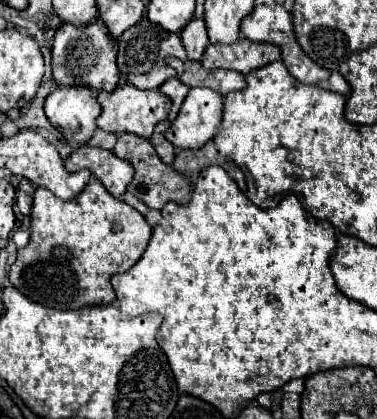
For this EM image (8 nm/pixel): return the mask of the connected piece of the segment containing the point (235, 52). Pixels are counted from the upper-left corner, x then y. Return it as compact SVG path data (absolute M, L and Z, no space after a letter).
M240 39L232 45L210 45L204 51L202 65L206 69L234 69L242 75L260 69L272 61L280 59L280 49L272 43L252 43Z

